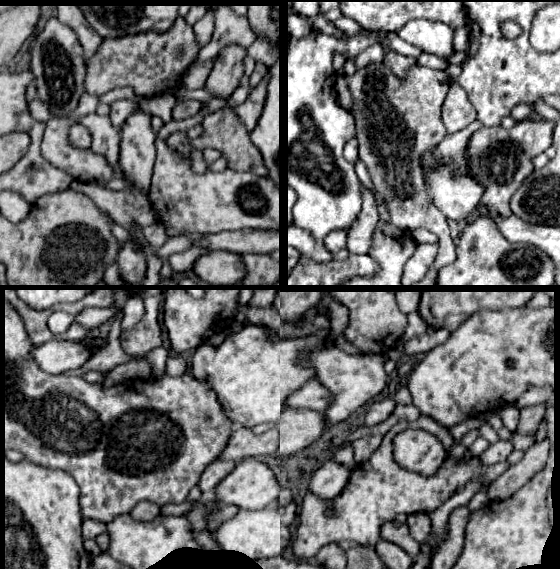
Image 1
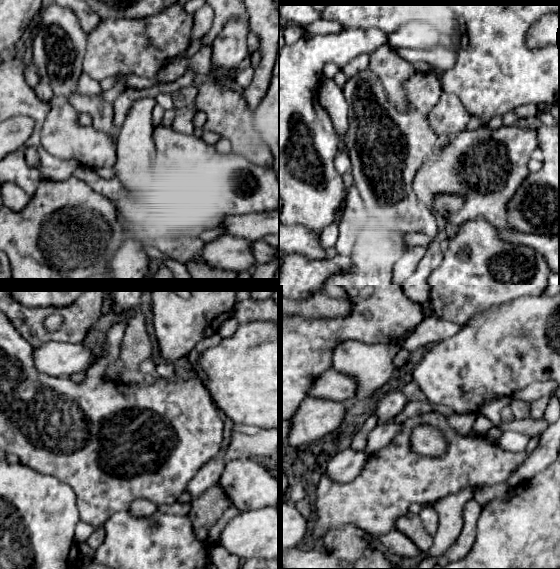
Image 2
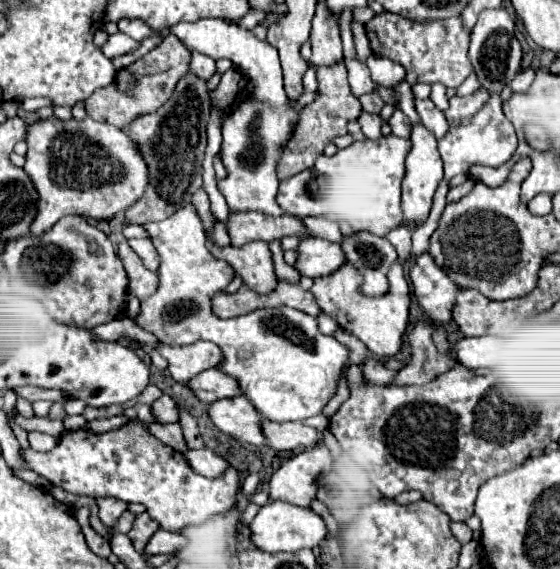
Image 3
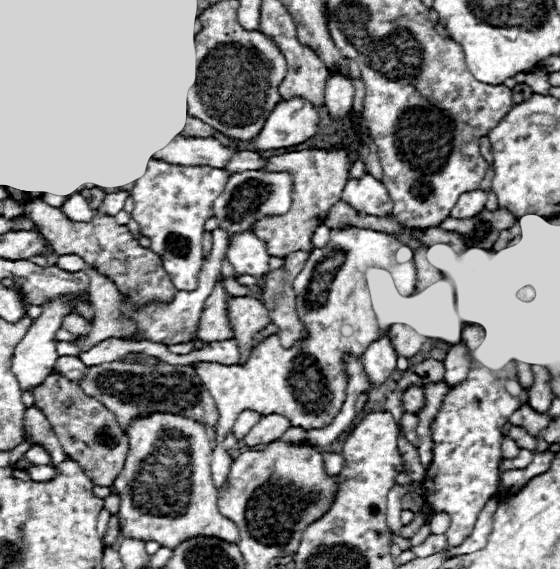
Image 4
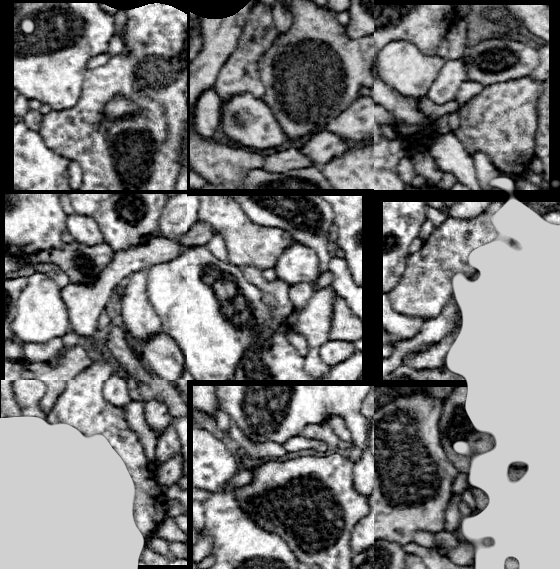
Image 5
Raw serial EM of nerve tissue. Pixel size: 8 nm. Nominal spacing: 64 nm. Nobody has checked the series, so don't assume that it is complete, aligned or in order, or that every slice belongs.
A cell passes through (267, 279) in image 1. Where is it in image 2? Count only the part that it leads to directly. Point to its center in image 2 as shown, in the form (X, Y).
(264, 253)

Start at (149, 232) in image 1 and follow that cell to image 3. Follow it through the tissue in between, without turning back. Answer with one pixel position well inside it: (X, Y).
(400, 238)

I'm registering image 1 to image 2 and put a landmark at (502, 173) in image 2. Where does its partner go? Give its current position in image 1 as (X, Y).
(513, 169)

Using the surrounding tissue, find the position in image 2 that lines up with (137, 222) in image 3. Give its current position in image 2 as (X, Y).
(419, 228)

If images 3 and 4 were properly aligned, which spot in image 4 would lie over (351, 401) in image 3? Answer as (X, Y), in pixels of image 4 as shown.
(393, 209)

